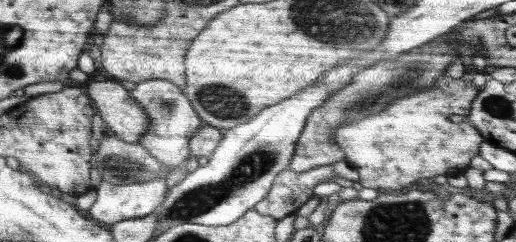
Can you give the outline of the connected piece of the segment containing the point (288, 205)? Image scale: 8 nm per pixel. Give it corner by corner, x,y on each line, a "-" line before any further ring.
332,165
320,166
306,172
290,172
284,170
274,179
268,195
260,200
253,210
278,221
296,212
308,200
311,200
314,187
322,182
332,182
337,176

